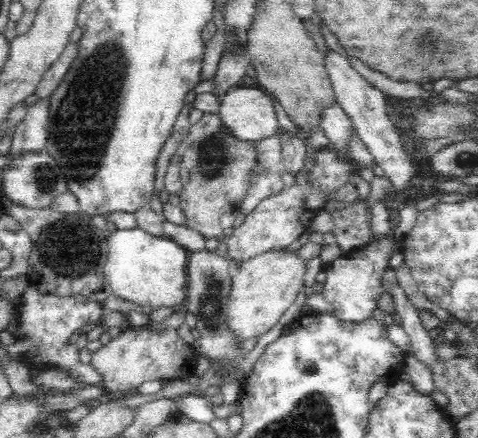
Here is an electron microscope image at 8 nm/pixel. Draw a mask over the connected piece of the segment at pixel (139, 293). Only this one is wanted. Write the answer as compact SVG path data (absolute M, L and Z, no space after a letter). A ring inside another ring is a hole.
M133 228L119 231L112 229L108 236L107 261L103 267L103 276L109 283L112 296L145 312L167 308L174 312L186 299L186 249L166 237L159 238Z

